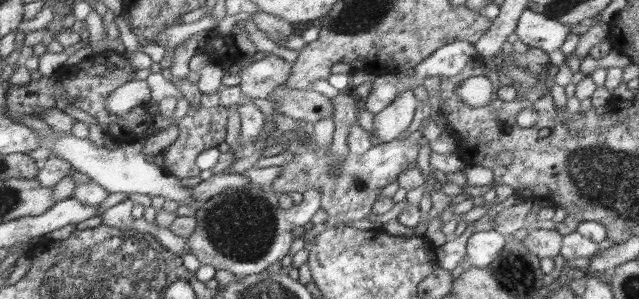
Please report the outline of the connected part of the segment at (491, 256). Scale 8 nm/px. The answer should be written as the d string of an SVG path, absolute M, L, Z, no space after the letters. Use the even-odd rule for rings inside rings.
M494 229L473 232L468 238L466 254L468 265L476 268L486 268L492 264L500 251L506 245L507 237Z

